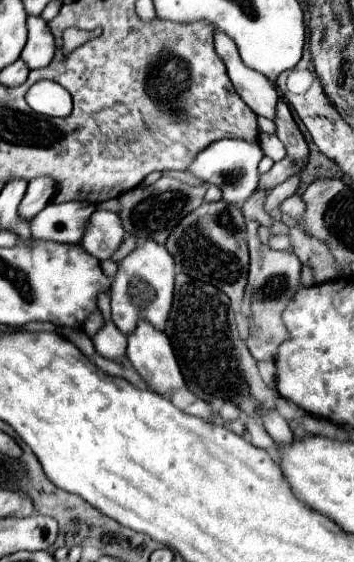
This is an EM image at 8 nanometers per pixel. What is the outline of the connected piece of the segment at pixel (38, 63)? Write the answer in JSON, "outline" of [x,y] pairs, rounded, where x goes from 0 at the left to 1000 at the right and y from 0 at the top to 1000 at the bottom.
{"outline":[[[82,30],[76,48],[82,48],[82,69],[59,91],[59,109],[71,109],[82,123],[116,123],[138,116],[138,109],[150,105],[155,73],[133,41],[116,30]]]}

